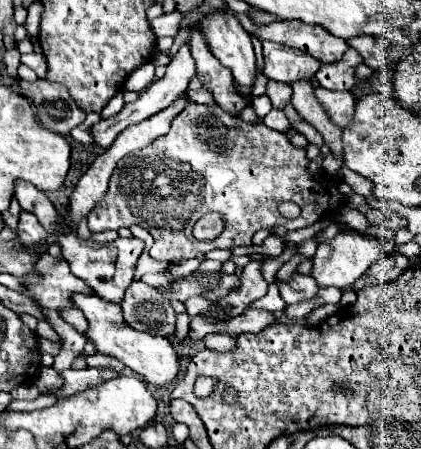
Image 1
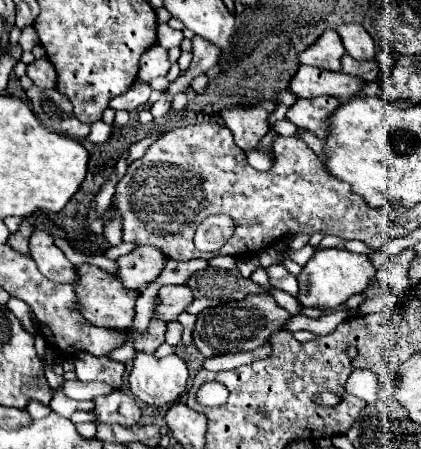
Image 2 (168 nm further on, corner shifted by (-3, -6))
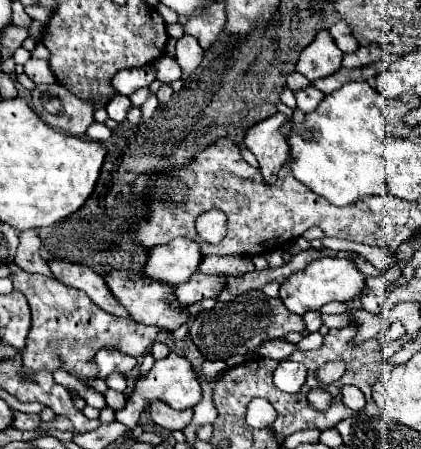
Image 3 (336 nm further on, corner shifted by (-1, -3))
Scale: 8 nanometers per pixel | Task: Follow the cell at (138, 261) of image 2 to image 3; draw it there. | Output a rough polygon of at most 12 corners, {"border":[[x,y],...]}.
{"border":[[186,237],[148,249],[144,275],[188,281],[202,259]]}

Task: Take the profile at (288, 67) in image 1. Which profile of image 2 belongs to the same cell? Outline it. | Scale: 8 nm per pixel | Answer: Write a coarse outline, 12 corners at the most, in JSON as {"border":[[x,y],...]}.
{"border":[[300,66],[288,90],[298,98],[352,98],[358,76]]}

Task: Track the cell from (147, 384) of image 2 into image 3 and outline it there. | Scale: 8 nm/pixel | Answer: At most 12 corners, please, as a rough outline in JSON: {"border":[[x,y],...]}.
{"border":[[170,353],[138,375],[126,409],[116,415],[138,425],[156,399],[174,409],[202,399],[198,377],[184,357]]}

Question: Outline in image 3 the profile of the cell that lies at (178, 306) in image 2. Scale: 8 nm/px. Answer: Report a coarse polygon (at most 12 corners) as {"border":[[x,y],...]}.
{"border":[[194,273],[176,285],[178,303],[190,305],[218,297],[224,281],[218,275]]}

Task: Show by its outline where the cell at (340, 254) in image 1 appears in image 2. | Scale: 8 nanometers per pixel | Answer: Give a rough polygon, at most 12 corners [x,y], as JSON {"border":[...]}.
{"border":[[316,250],[298,278],[300,306],[338,308],[368,288],[364,254]]}

